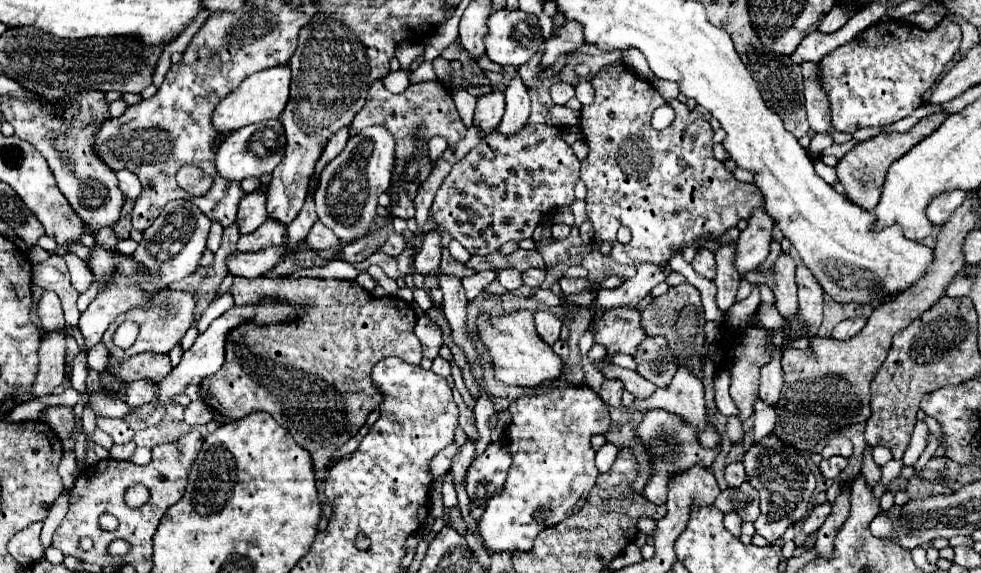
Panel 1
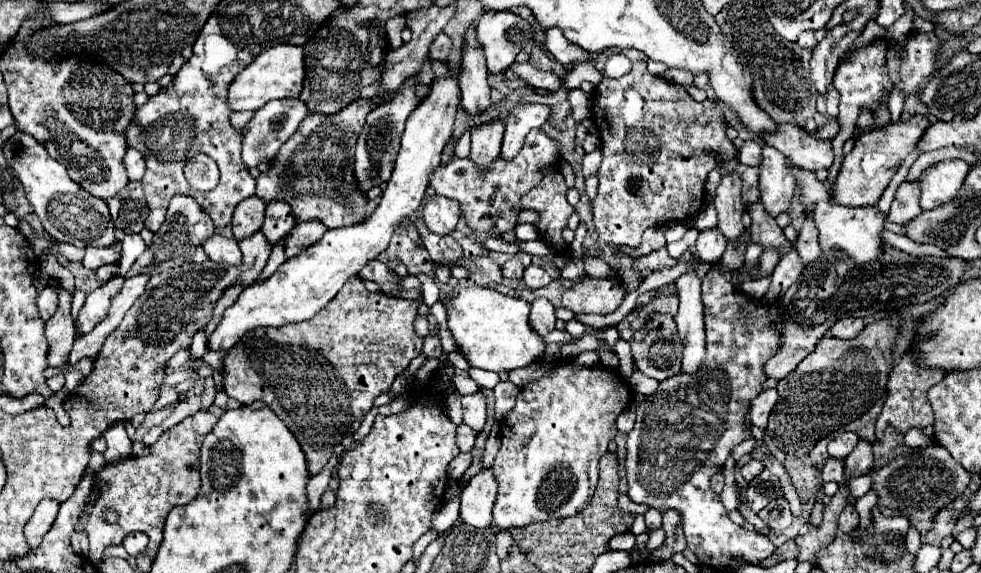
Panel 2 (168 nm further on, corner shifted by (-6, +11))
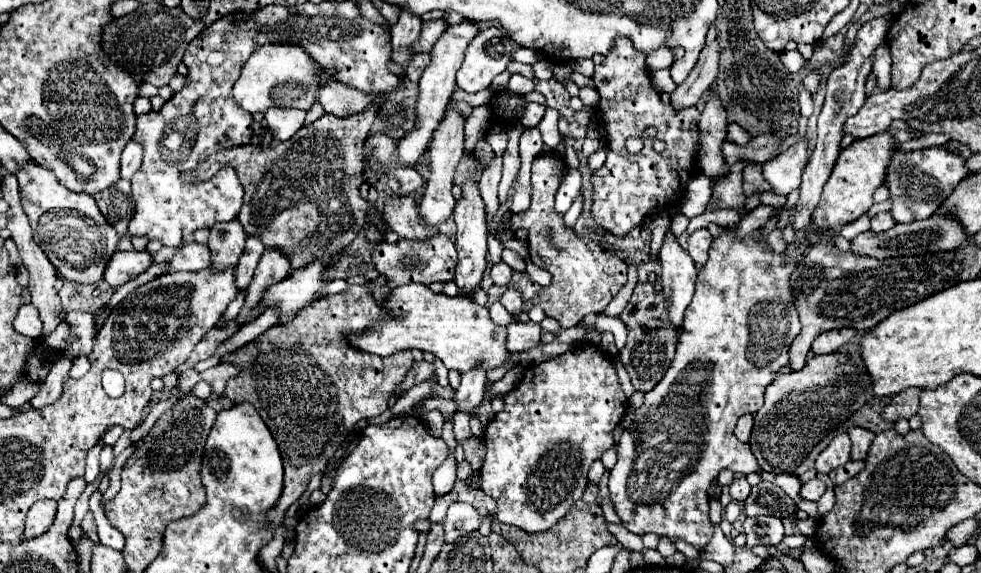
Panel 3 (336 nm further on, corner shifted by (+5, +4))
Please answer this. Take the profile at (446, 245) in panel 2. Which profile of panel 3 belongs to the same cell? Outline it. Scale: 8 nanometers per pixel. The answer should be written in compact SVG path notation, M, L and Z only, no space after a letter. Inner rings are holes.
M413 196L385 198L383 204L383 220L387 226L399 234L399 238L407 240L425 240L437 234L437 228L429 228L429 224L421 224L421 214L417 212L419 204Z

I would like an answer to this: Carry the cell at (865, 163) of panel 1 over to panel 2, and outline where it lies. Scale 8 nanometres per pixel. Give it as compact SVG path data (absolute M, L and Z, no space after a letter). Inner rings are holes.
M912 115L908 121L898 121L898 123L888 123L880 129L870 129L868 133L862 133L850 155L842 159L840 173L834 183L834 199L840 205L848 207L866 207L866 205L876 205L882 191L888 187L890 179L898 171L900 163L906 159L908 153L914 151L916 143L928 129L928 117L924 115Z

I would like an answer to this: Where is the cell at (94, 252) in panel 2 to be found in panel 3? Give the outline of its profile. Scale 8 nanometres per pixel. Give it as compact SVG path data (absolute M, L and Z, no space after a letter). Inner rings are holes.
M131 250L131 252L115 252L107 270L105 270L105 282L111 288L119 288L121 284L133 280L135 276L143 274L153 262L153 256L147 250Z

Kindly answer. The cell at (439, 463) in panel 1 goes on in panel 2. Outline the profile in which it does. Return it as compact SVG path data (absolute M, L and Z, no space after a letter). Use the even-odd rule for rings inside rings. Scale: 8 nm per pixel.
M460 423L458 429L456 429L456 445L458 445L458 449L460 451L470 451L472 445L474 445L474 439L476 439L476 433L468 425Z

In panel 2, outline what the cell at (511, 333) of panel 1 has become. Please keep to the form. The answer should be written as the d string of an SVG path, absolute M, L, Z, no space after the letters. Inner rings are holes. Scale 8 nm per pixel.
M470 287L450 295L448 303L448 327L456 343L466 353L472 367L486 371L510 371L516 367L528 367L532 361L544 357L546 343L538 333L534 333L528 317L532 303L516 297L508 297L496 289Z

